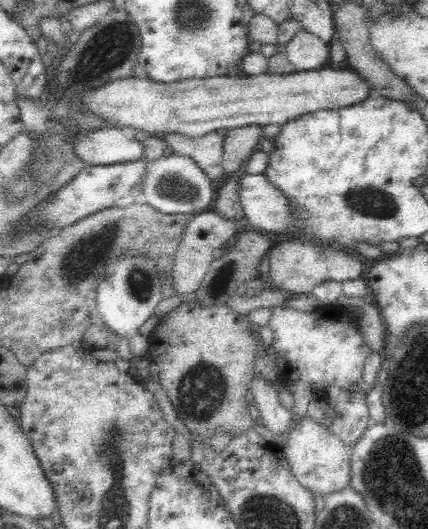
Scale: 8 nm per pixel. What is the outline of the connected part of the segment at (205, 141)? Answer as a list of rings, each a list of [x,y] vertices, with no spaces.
[[[217,131],[199,138],[181,134],[164,134],[162,139],[174,154],[191,158],[211,182],[224,179],[224,139]]]

